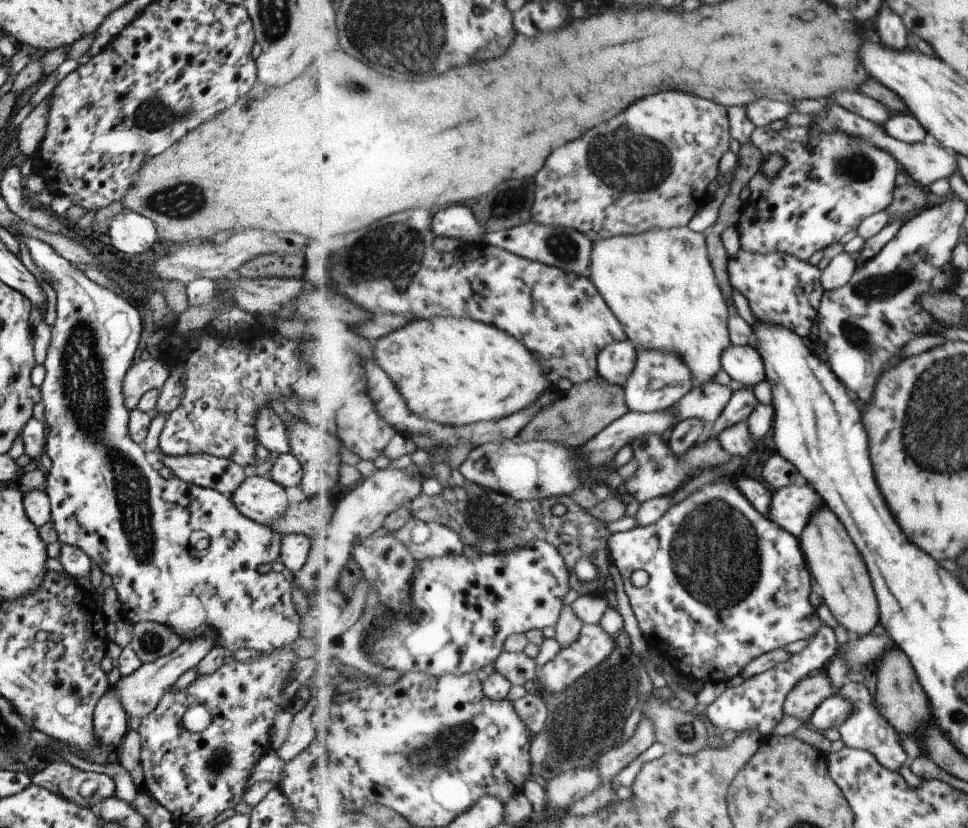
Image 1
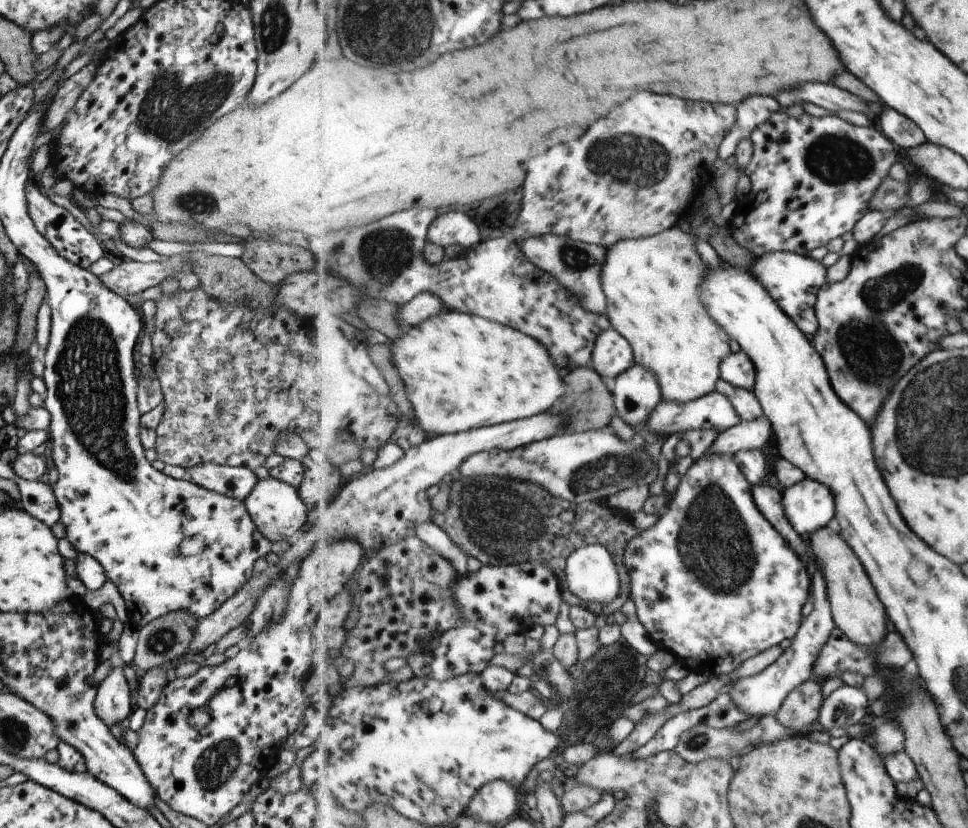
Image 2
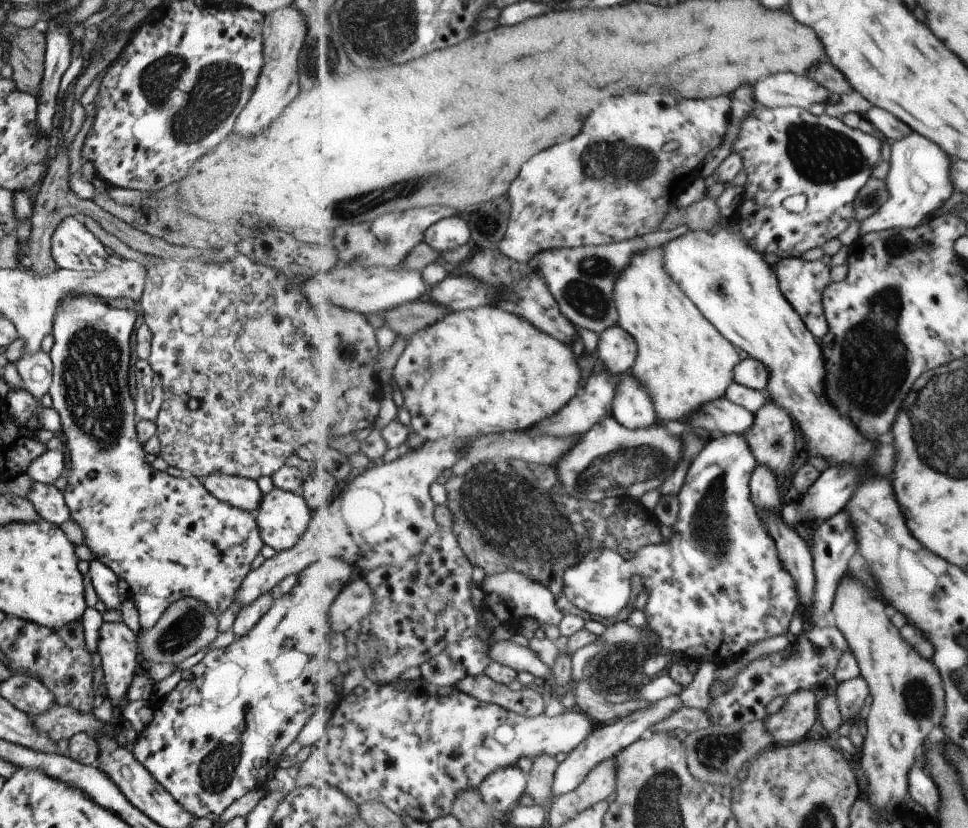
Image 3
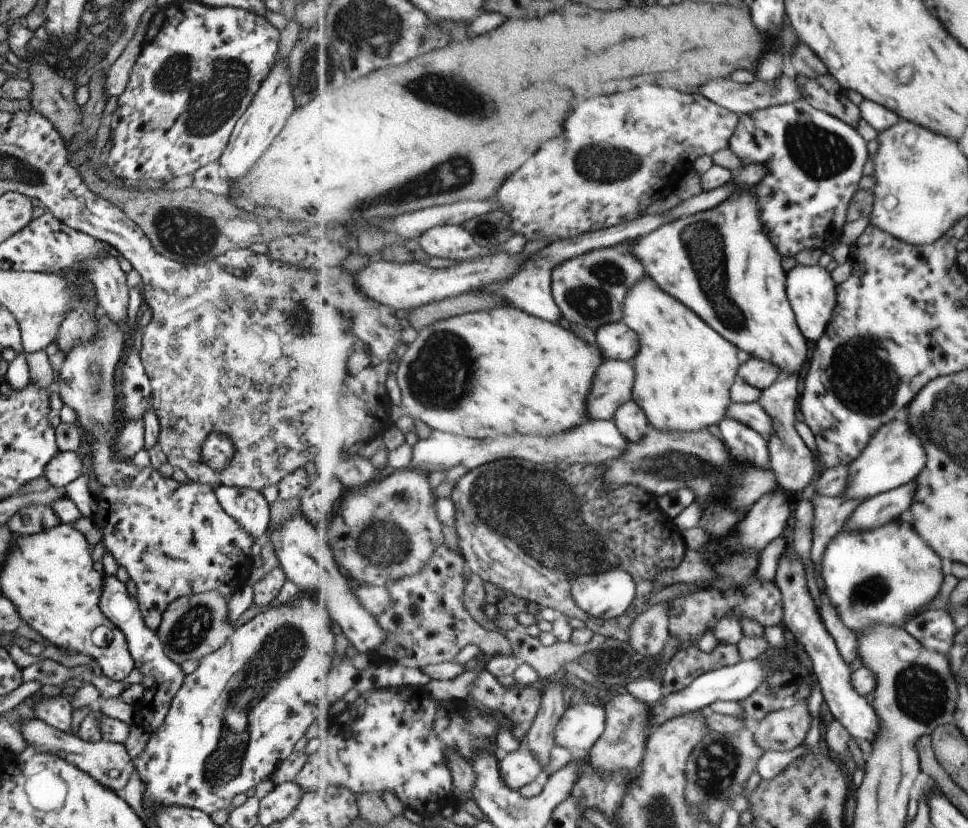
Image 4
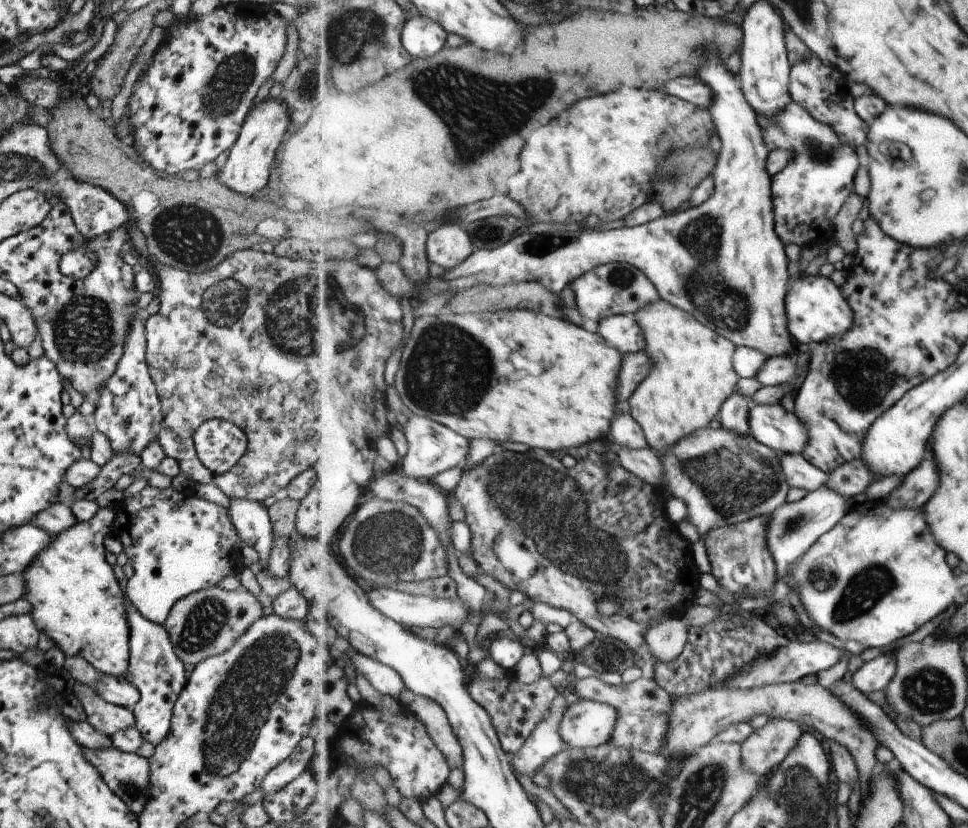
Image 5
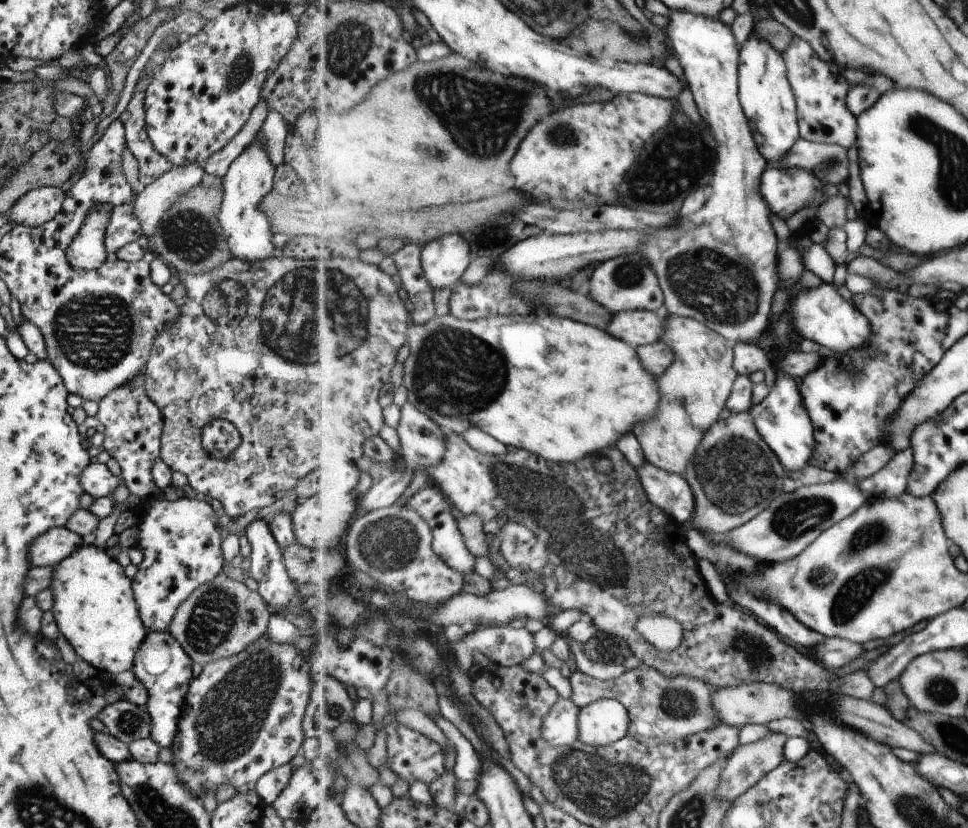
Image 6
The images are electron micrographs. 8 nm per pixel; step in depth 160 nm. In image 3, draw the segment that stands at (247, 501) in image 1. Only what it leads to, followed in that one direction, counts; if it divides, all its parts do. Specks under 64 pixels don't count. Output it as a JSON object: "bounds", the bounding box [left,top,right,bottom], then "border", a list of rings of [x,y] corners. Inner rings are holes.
{"bounds":[254,486,310,551],"border":[[[273,486],[262,495],[254,514],[259,538],[277,551],[290,549],[303,534],[310,508],[299,492],[289,492]]]}

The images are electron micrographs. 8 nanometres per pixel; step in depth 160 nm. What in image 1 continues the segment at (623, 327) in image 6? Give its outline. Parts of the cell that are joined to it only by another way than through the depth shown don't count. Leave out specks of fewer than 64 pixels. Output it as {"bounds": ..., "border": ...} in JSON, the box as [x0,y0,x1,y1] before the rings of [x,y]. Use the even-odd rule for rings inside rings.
{"bounds":[598,341,639,387],"border":[[[631,341],[609,345],[598,357],[598,374],[612,385],[624,387],[633,372],[639,348]]]}

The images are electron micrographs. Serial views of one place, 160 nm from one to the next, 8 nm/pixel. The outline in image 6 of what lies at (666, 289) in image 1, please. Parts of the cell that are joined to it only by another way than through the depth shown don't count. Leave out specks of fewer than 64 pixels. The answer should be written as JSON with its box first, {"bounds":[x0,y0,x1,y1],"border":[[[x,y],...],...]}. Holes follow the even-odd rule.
{"bounds":[633,314,740,476],"border":[[[671,314],[666,317],[664,322],[661,341],[673,349],[675,360],[665,371],[665,374],[659,377],[661,395],[659,409],[656,410],[650,421],[635,425],[633,432],[640,439],[647,461],[651,461],[654,465],[667,469],[669,472],[683,476],[705,433],[716,424],[725,407],[727,408],[729,397],[732,396],[732,390],[740,376],[735,365],[735,342],[730,341],[709,325],[694,318]]]}

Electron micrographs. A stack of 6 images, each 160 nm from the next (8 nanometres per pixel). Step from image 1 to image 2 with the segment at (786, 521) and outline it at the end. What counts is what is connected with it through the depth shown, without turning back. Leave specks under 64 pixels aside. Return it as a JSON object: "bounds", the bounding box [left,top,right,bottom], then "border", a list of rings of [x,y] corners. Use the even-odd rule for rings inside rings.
{"bounds":[783,478,835,538],"border":[[[809,478],[785,490],[783,506],[786,519],[795,532],[804,538],[815,533],[821,526],[827,526],[831,518],[835,518],[831,490]]]}

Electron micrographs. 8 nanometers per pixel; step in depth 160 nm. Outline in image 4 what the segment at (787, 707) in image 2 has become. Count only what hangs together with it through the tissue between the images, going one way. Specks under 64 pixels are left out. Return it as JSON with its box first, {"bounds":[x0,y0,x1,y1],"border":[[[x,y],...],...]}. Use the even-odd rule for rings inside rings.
{"bounds":[755,699,811,751],"border":[[[807,699],[799,701],[790,709],[775,707],[758,724],[755,732],[757,742],[765,751],[795,750],[801,746],[811,730],[811,712]]]}

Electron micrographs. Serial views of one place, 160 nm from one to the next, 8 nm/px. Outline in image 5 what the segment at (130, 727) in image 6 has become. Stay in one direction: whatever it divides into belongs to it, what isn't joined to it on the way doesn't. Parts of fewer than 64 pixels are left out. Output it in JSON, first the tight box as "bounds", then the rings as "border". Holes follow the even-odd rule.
{"bounds":[74,685,134,737],"border":[[[74,685],[74,693],[85,713],[85,723],[89,723],[95,732],[110,737],[122,728],[134,724],[133,713],[119,705],[105,702],[88,686]]]}

